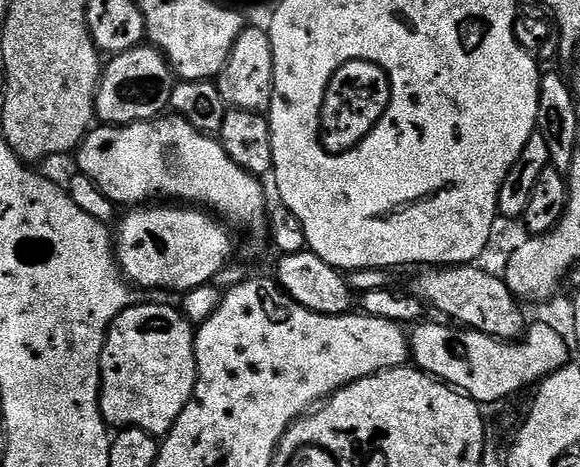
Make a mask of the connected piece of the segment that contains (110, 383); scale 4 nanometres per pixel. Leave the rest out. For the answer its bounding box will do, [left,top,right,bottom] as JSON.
[99,304,196,436]

